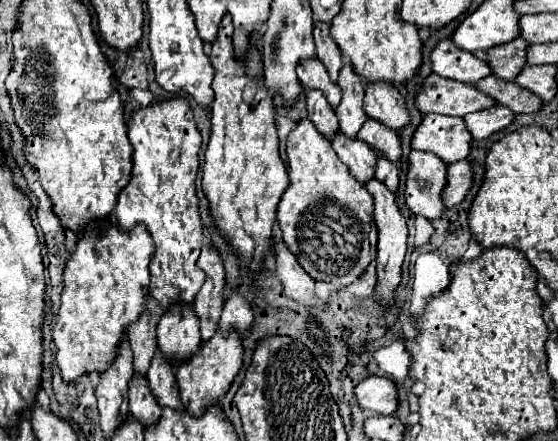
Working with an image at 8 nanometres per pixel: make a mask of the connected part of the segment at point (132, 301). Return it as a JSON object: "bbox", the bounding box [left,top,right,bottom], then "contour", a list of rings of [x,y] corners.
{"bbox":[54,223,154,383],"contour":[[[98,223],[102,229],[96,233],[90,229],[82,239],[78,239],[76,251],[70,255],[66,269],[64,269],[64,291],[62,291],[62,305],[54,323],[54,343],[58,347],[58,367],[64,383],[72,383],[82,375],[88,373],[102,373],[106,371],[116,355],[126,329],[144,313],[148,285],[150,285],[150,259],[154,255],[154,243],[150,233],[138,225],[132,233],[122,233],[122,229],[114,229],[112,223]]]}

